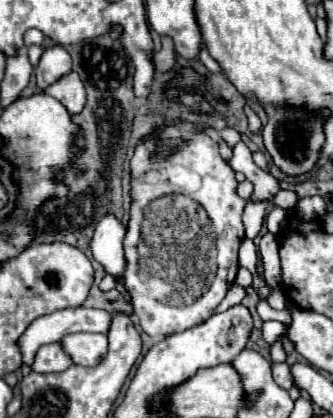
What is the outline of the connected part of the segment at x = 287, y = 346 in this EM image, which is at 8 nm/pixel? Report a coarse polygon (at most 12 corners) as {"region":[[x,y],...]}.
{"region":[[265,321],[265,343],[283,343],[287,353],[295,351],[287,337],[287,325],[281,321]]}

